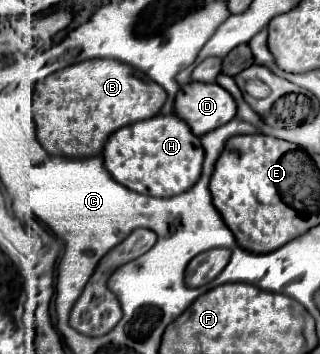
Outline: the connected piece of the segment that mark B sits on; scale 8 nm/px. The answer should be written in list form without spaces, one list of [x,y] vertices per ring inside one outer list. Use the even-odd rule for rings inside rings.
[[[110,58],[84,60],[50,74],[34,86],[32,110],[36,138],[54,156],[98,156],[110,134],[122,126],[158,116],[164,102],[166,90],[132,66]]]

